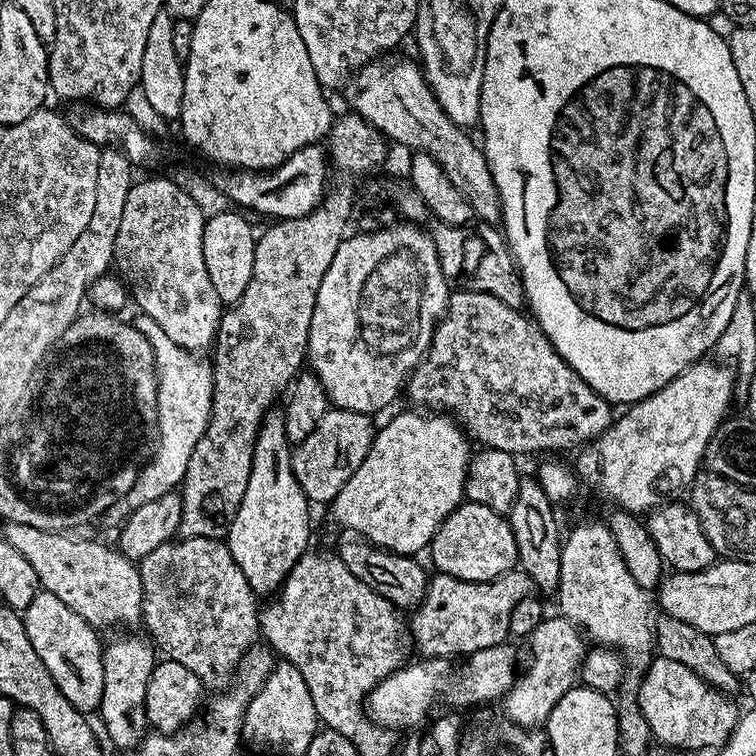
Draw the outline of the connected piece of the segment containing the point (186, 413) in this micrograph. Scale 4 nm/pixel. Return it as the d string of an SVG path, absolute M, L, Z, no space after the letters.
M141 315L139 319L140 321L135 321L134 326L150 342L156 355L158 382L156 419L158 435L154 440L156 453L153 454L152 461L150 456L147 463L139 469L136 479L132 481L132 489L123 493L122 498L117 499L116 504L107 511L107 519L116 520L115 522L123 521L138 506L154 502L154 498L173 491L183 481L186 462L194 446L198 446L198 438L202 438L202 434L208 429L208 419L212 413L211 363L170 342L170 338L166 338L166 330L162 330L162 326L158 326L158 322L154 322L150 317Z

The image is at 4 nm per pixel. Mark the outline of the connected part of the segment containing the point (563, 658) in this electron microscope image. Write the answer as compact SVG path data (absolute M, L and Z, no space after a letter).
M549 615L534 630L530 637L532 643L532 661L528 669L519 673L512 689L502 697L503 715L521 726L544 726L548 723L550 710L558 706L560 699L568 691L577 687L580 663L584 661L586 637L576 625L565 616Z

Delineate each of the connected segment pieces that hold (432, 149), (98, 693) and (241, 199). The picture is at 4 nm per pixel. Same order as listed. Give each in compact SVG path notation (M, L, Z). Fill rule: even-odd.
M396 56L392 64L369 62L353 72L342 88L342 93L348 99L347 107L357 112L366 122L370 122L370 126L379 130L385 140L397 140L402 147L413 148L413 153L437 160L450 182L458 186L458 190L472 207L473 217L485 224L499 225L500 195L498 186L494 186L494 174L490 174L483 147L477 141L475 144L467 136L469 133L443 112L423 68L413 60L403 60Z
M43 590L22 613L22 619L34 650L38 650L38 658L46 662L46 670L50 670L50 678L54 678L58 690L62 690L62 694L66 694L68 701L80 712L95 713L102 702L104 685L104 648L96 637L99 636L97 629L74 614L62 598L54 598L54 594Z
M317 142L302 146L276 168L220 170L214 176L214 183L216 189L226 194L228 201L237 209L257 212L260 216L272 216L276 220L289 220L310 214L310 210L324 202L326 189L329 187L328 168L330 172L330 157L325 145Z

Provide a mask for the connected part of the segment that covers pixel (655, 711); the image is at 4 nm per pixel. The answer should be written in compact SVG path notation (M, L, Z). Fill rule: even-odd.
M657 655L653 659L639 684L640 713L646 718L653 737L672 748L719 749L730 739L742 715L729 693L698 678L690 666L682 666L682 662L670 662L670 658L665 656Z

